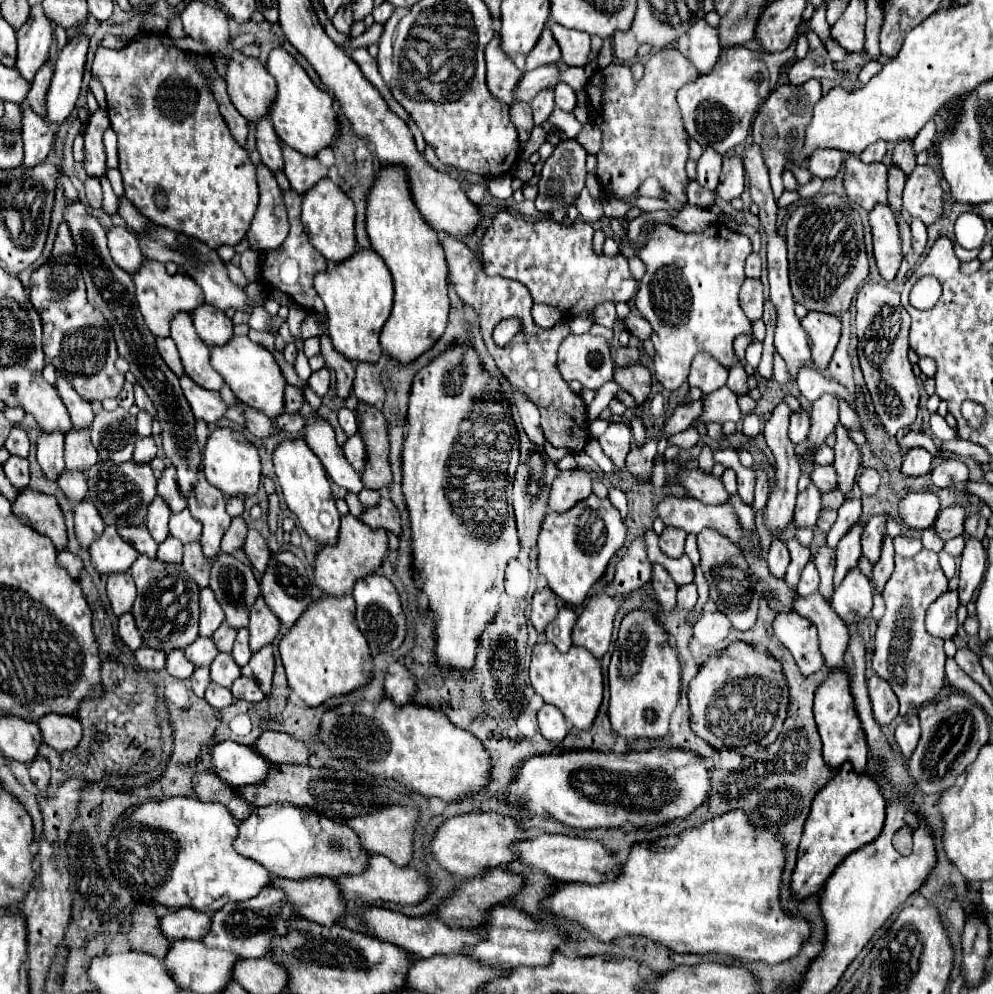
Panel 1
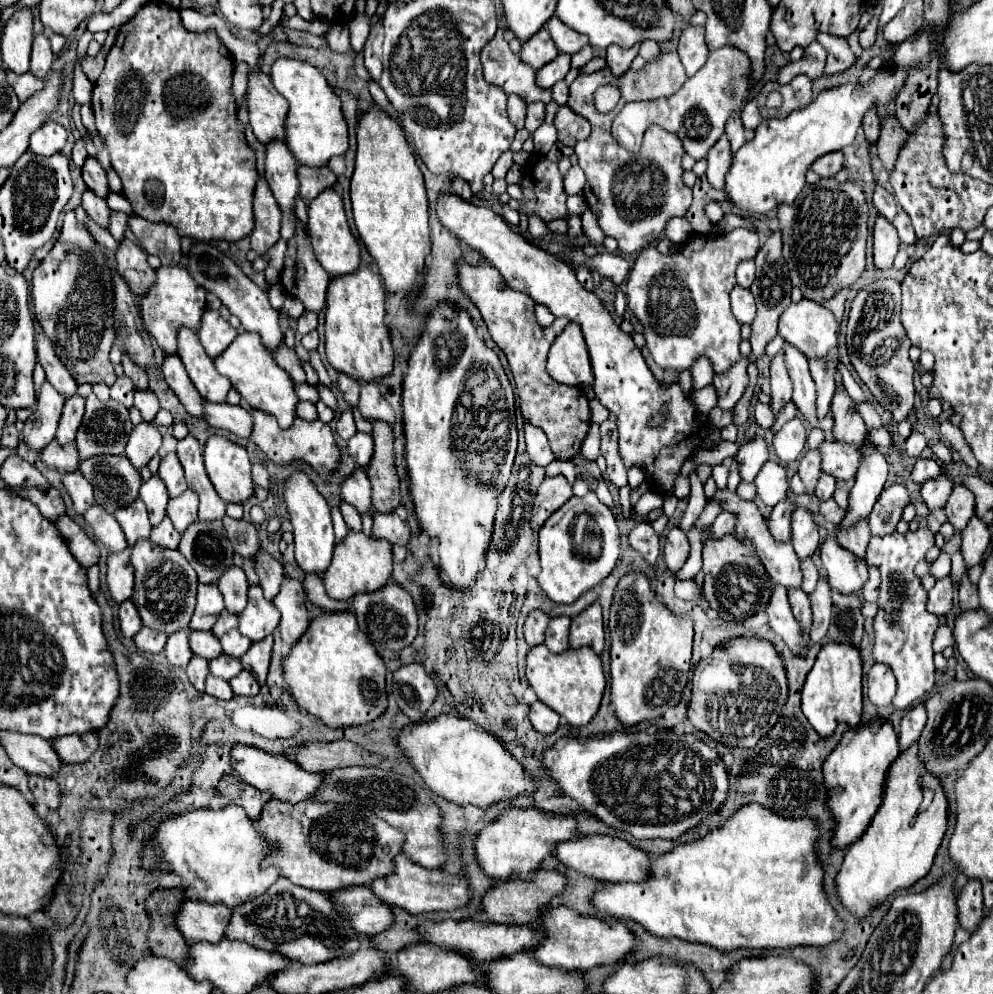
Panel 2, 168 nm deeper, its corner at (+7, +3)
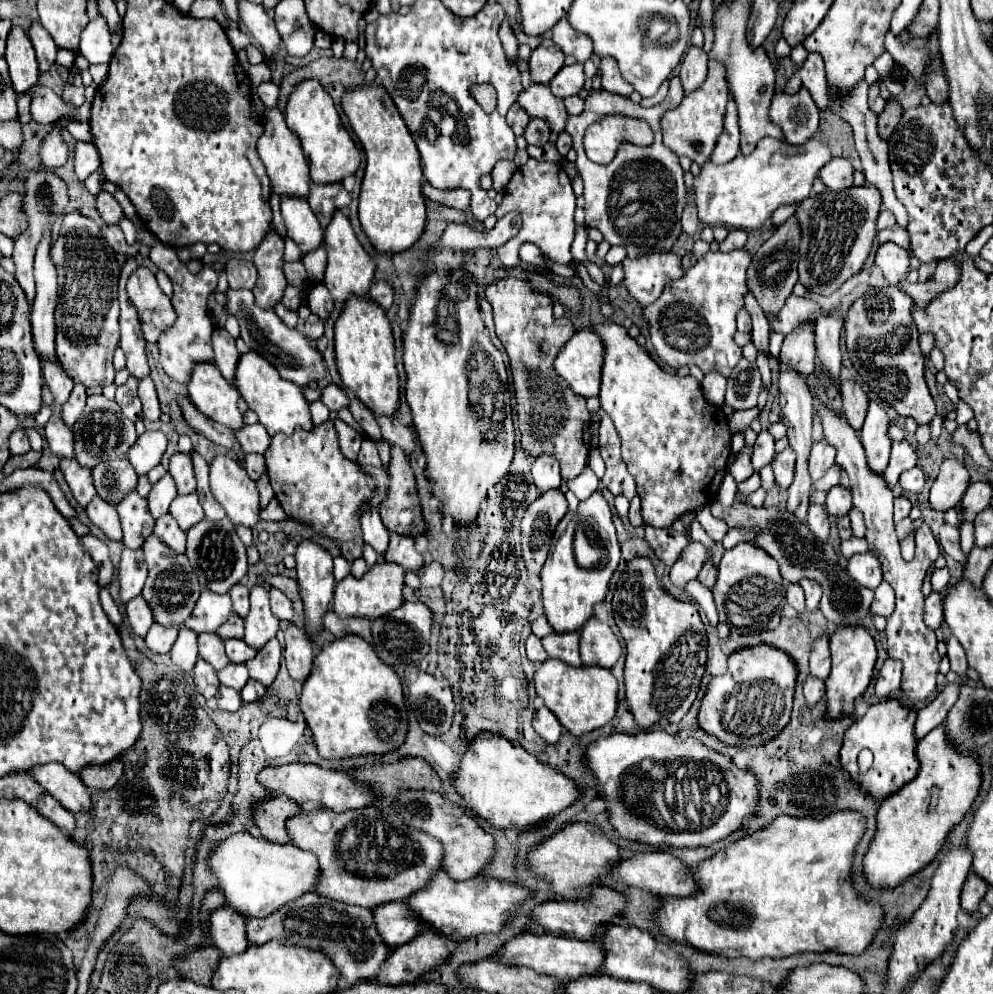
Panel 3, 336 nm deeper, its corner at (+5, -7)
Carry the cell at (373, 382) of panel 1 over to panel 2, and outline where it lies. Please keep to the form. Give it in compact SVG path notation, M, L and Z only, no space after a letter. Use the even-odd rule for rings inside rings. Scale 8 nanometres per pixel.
M376 382L362 384L358 408L360 408L362 416L368 420L384 420L388 424L394 424L394 412L390 408L390 404L384 400Z

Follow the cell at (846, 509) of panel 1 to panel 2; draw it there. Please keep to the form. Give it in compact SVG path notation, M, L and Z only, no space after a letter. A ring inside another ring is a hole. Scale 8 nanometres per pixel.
M832 536L822 544L820 558L828 570L830 588L850 594L860 592L868 580L868 564L864 558L854 556L850 550L840 548Z

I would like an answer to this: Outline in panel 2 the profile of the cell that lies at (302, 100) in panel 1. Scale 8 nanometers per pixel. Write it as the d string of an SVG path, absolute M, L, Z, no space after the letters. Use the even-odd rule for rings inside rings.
M280 58L272 66L272 82L290 104L290 112L286 118L286 146L300 164L322 168L332 156L346 154L348 126L340 110L340 98L332 92L318 68L308 62Z

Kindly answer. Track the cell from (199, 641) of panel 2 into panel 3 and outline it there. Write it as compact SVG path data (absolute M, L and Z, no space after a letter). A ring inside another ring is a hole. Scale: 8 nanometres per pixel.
M198 634L198 652L214 670L222 670L230 660L224 652L224 642L218 634Z

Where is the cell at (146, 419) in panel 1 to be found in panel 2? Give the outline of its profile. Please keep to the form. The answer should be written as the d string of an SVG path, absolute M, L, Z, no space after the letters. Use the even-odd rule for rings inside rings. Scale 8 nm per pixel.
M148 388L148 390L136 390L136 396L134 396L134 406L140 410L142 418L146 422L152 422L154 416L158 414L160 410L160 404L158 404L158 398L156 394Z

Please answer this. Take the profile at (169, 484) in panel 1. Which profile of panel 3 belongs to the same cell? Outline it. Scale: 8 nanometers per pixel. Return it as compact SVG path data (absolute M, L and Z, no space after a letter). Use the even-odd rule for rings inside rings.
M176 452L170 458L170 476L176 482L178 494L190 494L196 490L196 478L194 478L194 470L192 470L192 462L190 462L190 454L182 454Z

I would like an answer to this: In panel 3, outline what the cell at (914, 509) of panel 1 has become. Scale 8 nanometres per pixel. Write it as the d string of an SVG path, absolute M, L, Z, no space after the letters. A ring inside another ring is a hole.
M948 458L942 462L938 478L930 490L930 506L938 512L954 508L968 488L968 470L962 462Z

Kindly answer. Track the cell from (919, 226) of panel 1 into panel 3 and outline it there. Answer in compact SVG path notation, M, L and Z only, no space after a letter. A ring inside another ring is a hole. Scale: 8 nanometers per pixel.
M894 224L892 228L880 230L878 240L880 240L880 242L896 242L896 244L900 244L902 248L910 250L910 232L908 232L908 228L904 228L904 226L900 226L900 224Z

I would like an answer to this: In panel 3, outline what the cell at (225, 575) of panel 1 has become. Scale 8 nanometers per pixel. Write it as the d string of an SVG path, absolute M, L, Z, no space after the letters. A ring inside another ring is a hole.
M236 584L236 586L232 586L232 590L228 594L232 598L234 612L244 618L248 614L248 588L244 584Z

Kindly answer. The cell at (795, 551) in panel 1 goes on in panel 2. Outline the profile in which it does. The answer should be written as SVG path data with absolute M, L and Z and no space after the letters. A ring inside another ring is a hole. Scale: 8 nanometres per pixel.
M798 506L792 516L792 546L796 554L800 556L800 560L810 558L818 548L818 544L820 544L818 524L814 522L808 508Z

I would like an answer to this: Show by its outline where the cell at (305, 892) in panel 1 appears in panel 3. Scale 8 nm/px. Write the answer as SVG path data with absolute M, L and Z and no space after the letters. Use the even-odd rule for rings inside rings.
M388 902L382 906L374 906L370 910L374 926L388 948L406 944L418 934L420 920L414 912L408 910L404 902Z

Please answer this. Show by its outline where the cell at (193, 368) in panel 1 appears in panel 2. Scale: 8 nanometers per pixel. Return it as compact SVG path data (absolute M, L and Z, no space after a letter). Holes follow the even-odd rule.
M180 328L178 334L178 356L186 366L186 372L202 398L208 402L226 402L226 394L232 388L230 380L214 368L214 360L204 352L196 332L188 328Z

